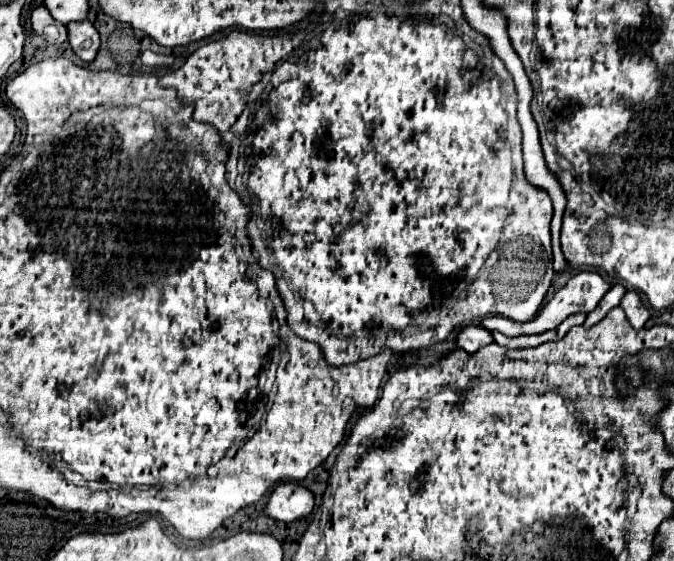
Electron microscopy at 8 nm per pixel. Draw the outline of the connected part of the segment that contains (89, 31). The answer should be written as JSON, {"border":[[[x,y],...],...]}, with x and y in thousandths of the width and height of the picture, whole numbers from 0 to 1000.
{"border":[[[126,34],[126,37],[102,41],[99,52],[102,52],[102,80],[111,91],[111,98],[123,109],[138,109],[147,91],[144,48],[132,34]]]}

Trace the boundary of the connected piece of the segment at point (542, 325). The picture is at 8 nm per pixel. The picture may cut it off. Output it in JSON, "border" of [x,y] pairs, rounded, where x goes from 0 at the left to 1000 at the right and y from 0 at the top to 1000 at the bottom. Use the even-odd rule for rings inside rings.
{"border":[[[865,483],[865,487],[850,490],[850,494],[841,501],[841,508],[832,512],[832,515],[820,526],[820,533],[797,558],[794,569],[788,569],[788,572],[782,572],[782,576],[764,576],[764,572],[758,572],[758,569],[746,569],[743,561],[731,561],[731,565],[720,565],[720,569],[714,572],[714,579],[723,583],[726,590],[743,590],[743,594],[749,594],[749,597],[755,597],[755,601],[806,594],[806,590],[823,586],[838,565],[844,565],[844,561],[850,561],[850,558],[859,558],[859,554],[874,558],[874,554],[880,554],[880,551],[886,547],[886,540],[892,537],[892,529],[904,519],[904,512],[907,512],[907,504],[901,504],[889,487],[883,487],[883,483]]]}

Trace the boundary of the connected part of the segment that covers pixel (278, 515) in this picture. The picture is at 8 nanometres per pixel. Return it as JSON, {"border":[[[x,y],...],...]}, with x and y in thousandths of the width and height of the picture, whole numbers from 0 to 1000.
{"border":[[[417,861],[408,868],[393,914],[411,929],[438,929],[455,922],[467,904],[467,882],[441,861]]]}

